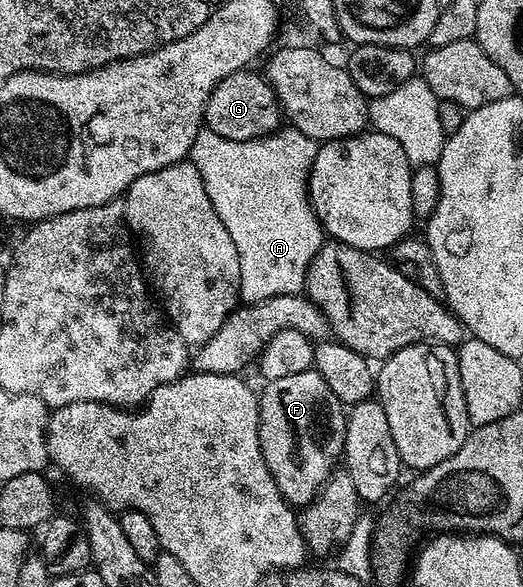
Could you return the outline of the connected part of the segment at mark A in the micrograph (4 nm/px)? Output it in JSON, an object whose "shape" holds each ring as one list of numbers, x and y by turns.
{"shape":[[205,128,199,130,196,140,192,140,192,148,188,155,188,161,200,172,200,180,204,180,204,188,208,192,208,200,212,200,212,208,216,208,216,216,228,228,228,236,232,236,232,244,236,244,236,256,240,256,240,280,238,292,241,301,246,304,263,302,272,296,288,296,289,294,302,294,306,288,306,273,316,256,320,252,324,241,322,223,314,215,314,209,310,203,310,166,316,160,316,152,320,143,304,136,293,128,282,128,272,134,265,134,262,138,252,140,224,140,224,136,216,136,216,132]]}

